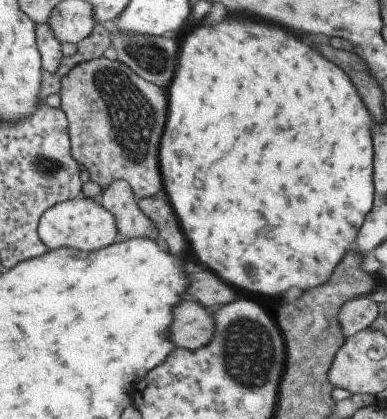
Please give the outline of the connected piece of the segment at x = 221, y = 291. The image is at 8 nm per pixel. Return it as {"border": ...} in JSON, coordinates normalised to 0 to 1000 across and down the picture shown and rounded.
{"border":[[[543,644],[501,654],[491,702],[530,733],[545,737],[571,735],[610,716],[610,692]]]}

